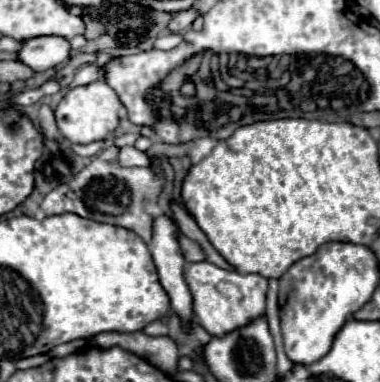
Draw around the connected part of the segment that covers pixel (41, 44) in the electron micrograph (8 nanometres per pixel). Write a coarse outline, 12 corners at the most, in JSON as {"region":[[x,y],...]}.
{"region":[[41,36],[23,42],[19,58],[35,72],[71,58],[65,38]]}

